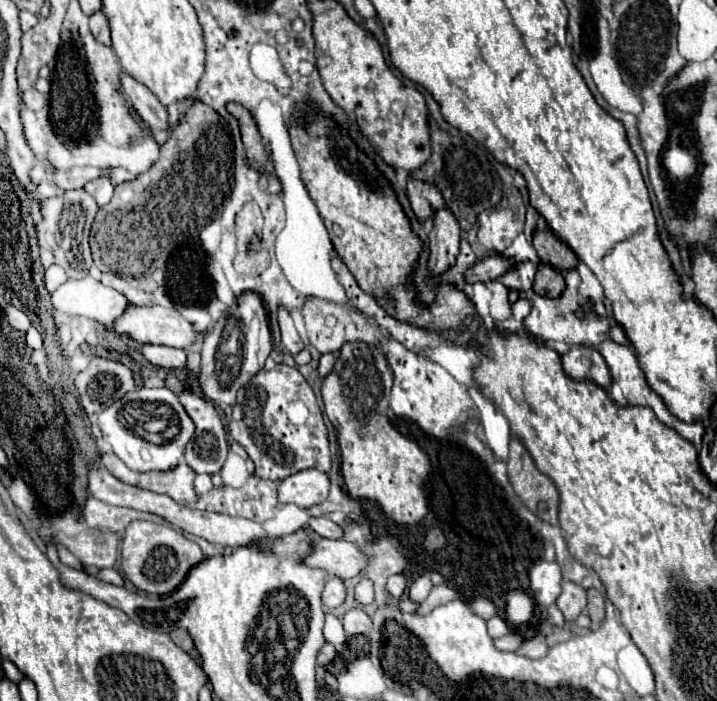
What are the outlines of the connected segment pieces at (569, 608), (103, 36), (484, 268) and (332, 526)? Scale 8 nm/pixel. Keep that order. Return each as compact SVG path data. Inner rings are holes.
M563 581L561 587L563 587L563 591L557 597L557 607L563 611L567 621L575 621L577 615L587 605L587 593L585 593L585 589L581 585L577 585L573 581Z
M103 11L99 13L93 13L93 17L89 17L89 29L93 33L93 37L103 43L103 45L111 45L111 35L109 35L109 25L107 25L107 19L103 15Z
M501 253L489 255L487 259L475 263L467 273L467 281L475 283L475 281L489 281L489 279L499 279L503 273L511 271L515 267L515 263L511 263L507 257L503 257Z
M311 517L307 525L309 525L315 533L319 533L321 537L327 537L327 539L341 539L341 537L343 537L341 525L333 523L329 517Z

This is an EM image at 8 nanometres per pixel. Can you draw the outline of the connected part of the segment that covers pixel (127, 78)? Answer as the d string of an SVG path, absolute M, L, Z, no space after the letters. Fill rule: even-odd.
M121 73L121 87L123 93L127 95L129 103L133 105L133 109L137 111L137 115L153 129L169 129L167 125L167 109L161 105L161 101L139 81L135 81L129 73Z

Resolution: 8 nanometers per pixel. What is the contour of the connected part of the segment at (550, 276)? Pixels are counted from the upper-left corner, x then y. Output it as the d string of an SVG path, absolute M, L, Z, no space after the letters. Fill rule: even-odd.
M541 263L539 265L539 271L535 275L535 285L533 285L533 291L541 297L549 297L549 299L557 299L561 297L561 293L565 291L565 279L563 275L553 269L551 265L545 265Z

